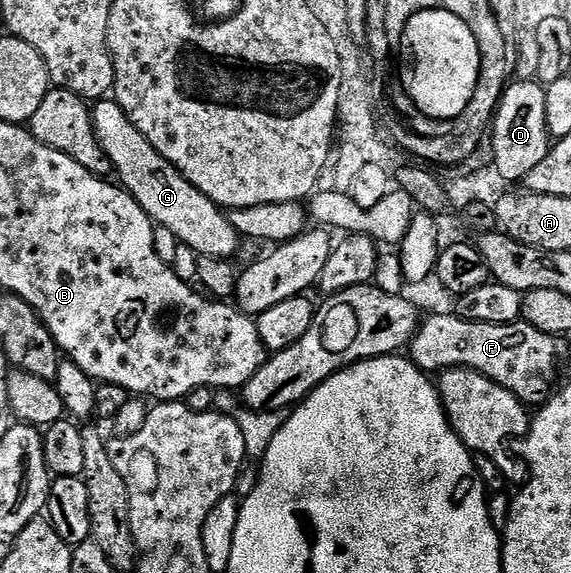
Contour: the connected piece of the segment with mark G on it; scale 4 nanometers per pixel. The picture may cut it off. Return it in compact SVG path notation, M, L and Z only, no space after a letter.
M102 100L93 107L94 131L98 137L98 143L102 146L102 152L106 155L109 165L118 169L121 185L144 208L144 212L150 217L151 222L168 228L177 237L179 243L187 245L199 256L233 259L233 254L238 250L240 236L236 228L232 228L227 211L218 206L204 192L199 190L182 175L158 149L147 140L130 122L128 115L124 113L117 101Z

